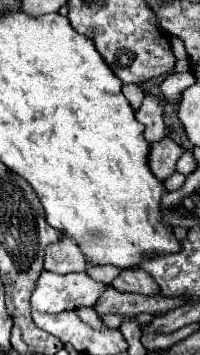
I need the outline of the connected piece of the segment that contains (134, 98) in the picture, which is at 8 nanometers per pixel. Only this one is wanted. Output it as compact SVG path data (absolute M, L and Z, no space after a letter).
M123 85L123 95L127 97L127 101L131 103L131 107L137 111L143 103L143 89L139 85Z

